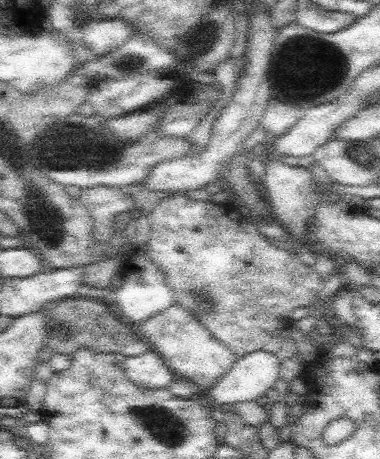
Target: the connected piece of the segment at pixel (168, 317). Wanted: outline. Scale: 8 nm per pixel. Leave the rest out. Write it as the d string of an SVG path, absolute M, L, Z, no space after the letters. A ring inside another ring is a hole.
M178 303L135 327L138 327L137 332L146 338L152 349L164 359L170 371L177 377L199 385L204 391L212 389L239 359L230 348L216 339L200 319L188 309L178 306Z

